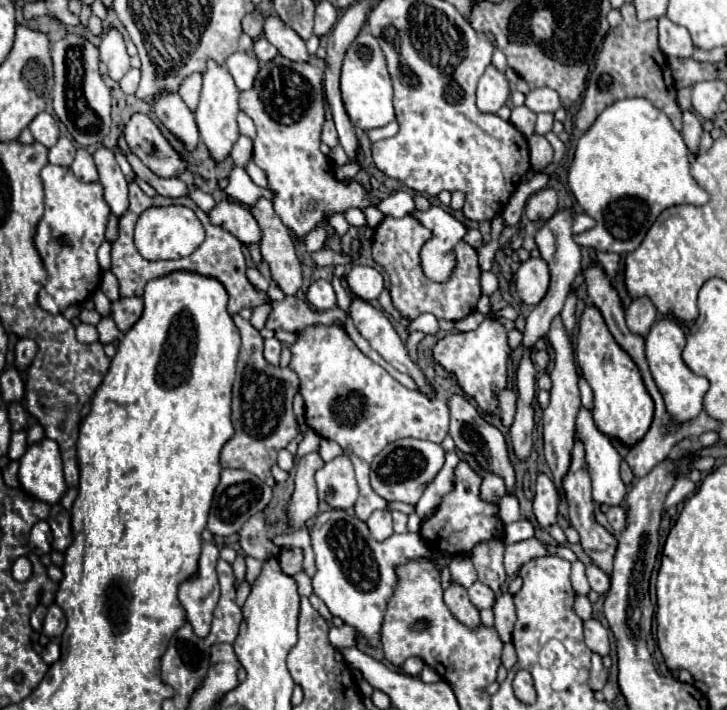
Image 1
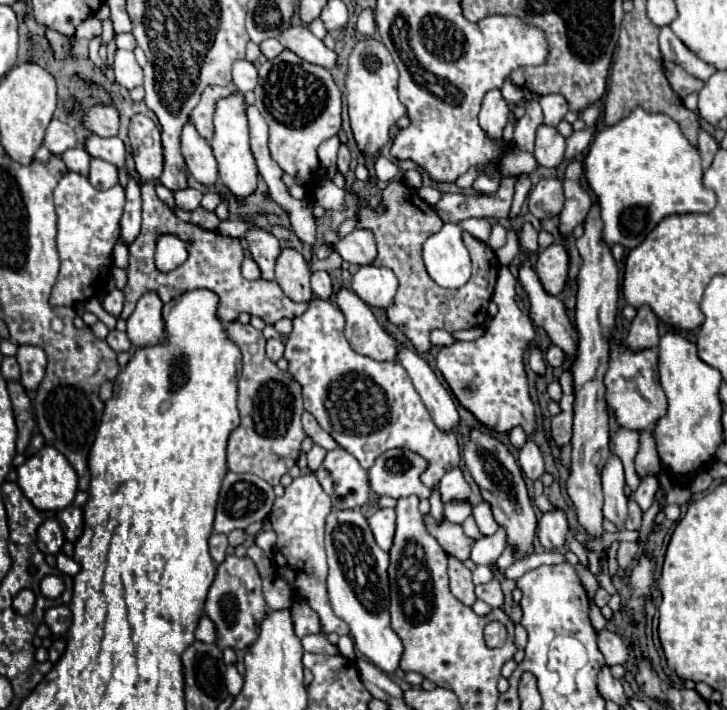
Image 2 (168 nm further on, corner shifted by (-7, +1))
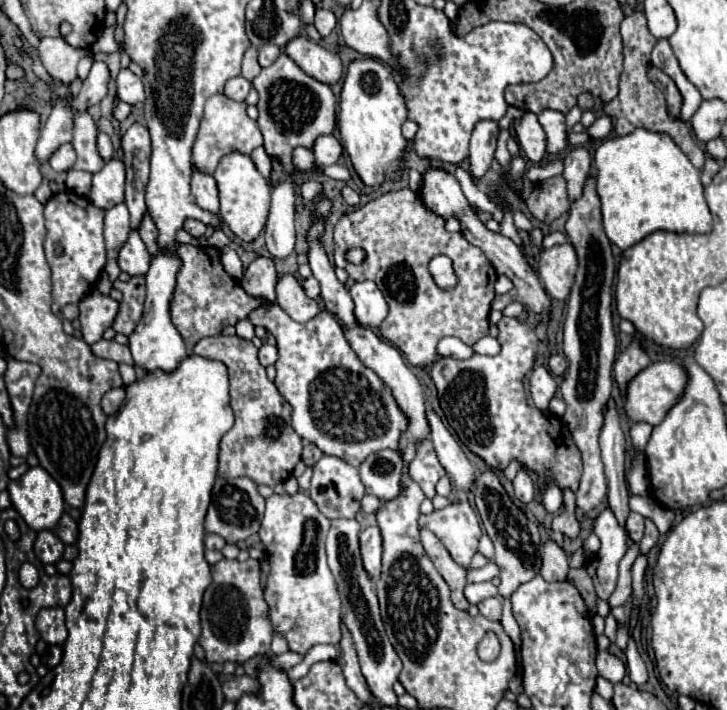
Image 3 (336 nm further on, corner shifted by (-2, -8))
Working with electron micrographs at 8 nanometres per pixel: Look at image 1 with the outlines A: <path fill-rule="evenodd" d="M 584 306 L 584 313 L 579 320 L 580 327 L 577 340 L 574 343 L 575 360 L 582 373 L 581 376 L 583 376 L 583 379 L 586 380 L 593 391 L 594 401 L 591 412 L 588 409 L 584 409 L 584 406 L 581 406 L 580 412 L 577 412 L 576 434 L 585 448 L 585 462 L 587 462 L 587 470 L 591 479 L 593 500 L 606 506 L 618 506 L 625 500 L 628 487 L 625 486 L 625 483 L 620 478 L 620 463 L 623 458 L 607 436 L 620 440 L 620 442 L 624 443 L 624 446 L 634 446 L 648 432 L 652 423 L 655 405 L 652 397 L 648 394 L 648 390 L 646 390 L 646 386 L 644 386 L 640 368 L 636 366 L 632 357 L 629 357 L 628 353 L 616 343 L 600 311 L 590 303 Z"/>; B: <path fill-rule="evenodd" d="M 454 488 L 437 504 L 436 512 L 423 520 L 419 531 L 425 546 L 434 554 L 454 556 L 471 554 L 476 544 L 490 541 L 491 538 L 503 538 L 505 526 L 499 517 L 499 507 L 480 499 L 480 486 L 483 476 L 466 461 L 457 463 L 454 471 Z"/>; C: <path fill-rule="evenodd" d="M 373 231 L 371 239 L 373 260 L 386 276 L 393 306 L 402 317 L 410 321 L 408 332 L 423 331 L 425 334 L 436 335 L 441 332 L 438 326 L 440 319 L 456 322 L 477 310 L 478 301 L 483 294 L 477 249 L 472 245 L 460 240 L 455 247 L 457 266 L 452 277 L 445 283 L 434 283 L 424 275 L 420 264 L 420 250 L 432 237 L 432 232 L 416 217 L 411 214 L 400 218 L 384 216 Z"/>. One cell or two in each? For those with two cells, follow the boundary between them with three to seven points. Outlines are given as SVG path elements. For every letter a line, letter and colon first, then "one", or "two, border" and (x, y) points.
A: two, border (591, 411), (593, 422), (607, 435)
B: one
C: two, border (438, 320), (429, 312), (422, 312), (410, 322)

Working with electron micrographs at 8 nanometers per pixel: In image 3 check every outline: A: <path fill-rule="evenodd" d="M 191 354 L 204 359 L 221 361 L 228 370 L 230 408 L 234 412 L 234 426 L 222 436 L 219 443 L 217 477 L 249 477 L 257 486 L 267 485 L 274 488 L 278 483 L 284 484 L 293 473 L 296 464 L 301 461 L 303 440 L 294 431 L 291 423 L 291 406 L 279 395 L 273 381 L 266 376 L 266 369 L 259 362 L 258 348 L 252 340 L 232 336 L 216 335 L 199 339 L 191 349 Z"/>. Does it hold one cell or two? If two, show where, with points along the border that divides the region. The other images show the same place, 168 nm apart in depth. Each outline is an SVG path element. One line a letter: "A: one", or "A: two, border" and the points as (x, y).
A: one

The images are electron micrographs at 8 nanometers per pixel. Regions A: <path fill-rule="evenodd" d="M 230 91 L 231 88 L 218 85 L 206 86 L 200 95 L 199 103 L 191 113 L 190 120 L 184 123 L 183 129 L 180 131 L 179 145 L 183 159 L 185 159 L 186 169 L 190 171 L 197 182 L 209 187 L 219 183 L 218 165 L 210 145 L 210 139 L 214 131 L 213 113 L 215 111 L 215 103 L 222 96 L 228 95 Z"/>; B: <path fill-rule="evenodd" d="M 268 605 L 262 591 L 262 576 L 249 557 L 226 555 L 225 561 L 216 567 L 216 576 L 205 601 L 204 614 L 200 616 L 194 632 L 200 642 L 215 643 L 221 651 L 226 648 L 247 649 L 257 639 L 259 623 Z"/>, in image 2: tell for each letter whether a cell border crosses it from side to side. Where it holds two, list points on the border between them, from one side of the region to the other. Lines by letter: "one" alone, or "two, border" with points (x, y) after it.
A: two, border (191, 119), (194, 127), (209, 141)
B: two, border (204, 612), (215, 626), (215, 642)

